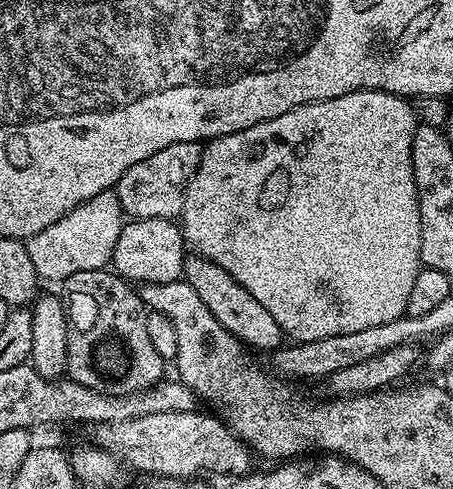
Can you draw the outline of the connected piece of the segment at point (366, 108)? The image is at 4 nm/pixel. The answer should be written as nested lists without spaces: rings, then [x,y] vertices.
[[[356,89],[354,93],[339,95],[326,101],[312,101],[300,105],[275,119],[255,123],[238,133],[215,137],[201,150],[201,162],[185,189],[185,205],[181,208],[179,224],[186,242],[199,251],[200,256],[223,267],[232,277],[260,296],[263,307],[279,323],[282,334],[293,336],[294,342],[324,339],[366,330],[406,316],[407,299],[419,272],[419,218],[417,216],[417,188],[411,163],[413,130],[419,122],[413,106],[404,97],[384,93],[378,89]]]

